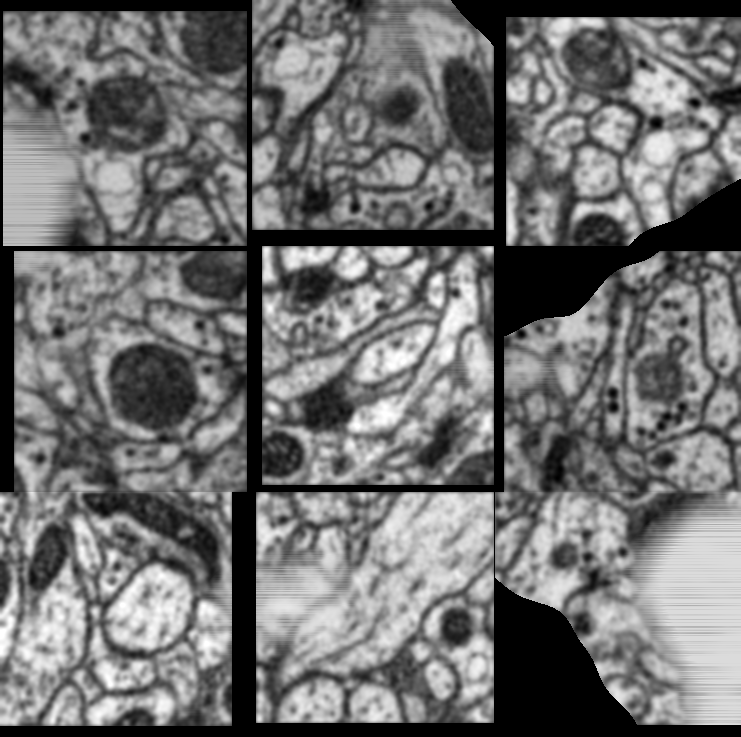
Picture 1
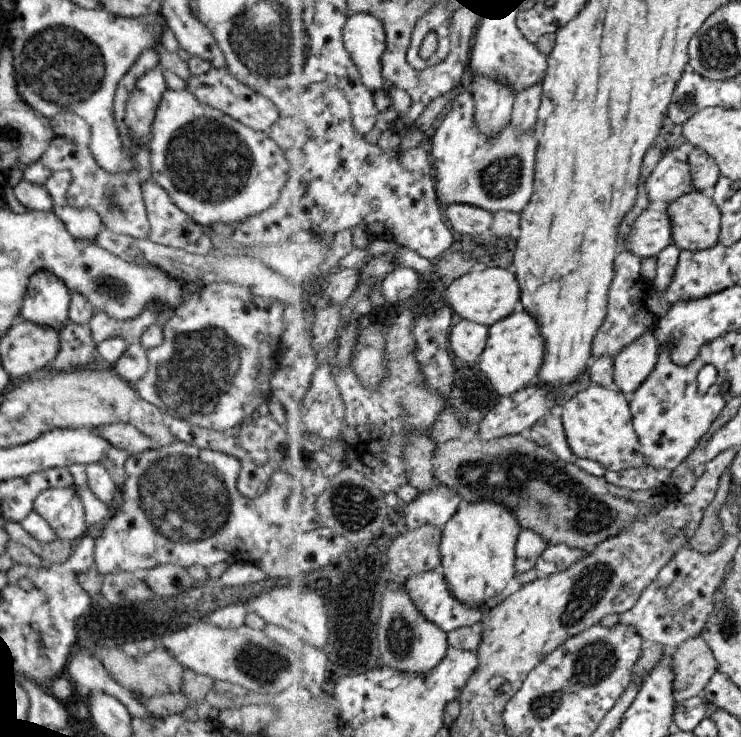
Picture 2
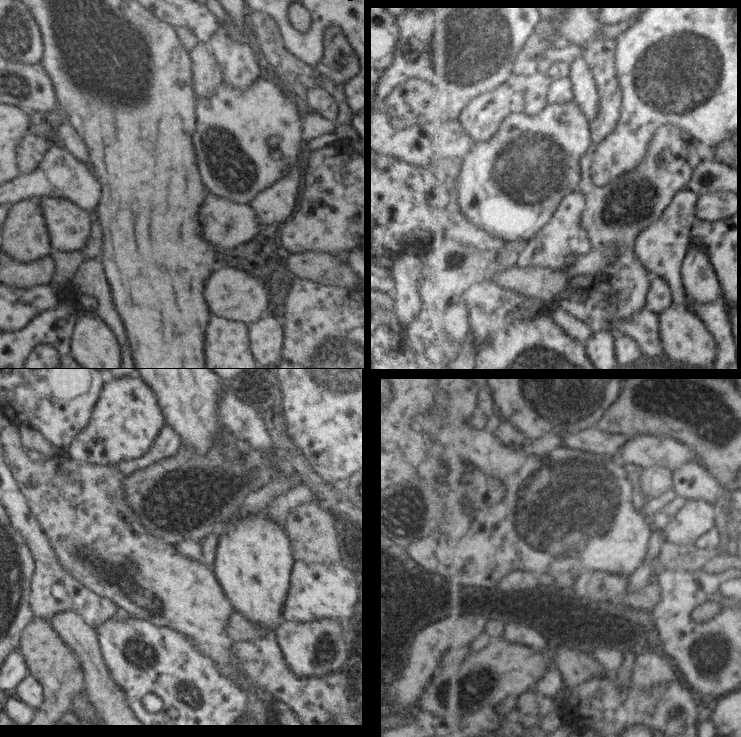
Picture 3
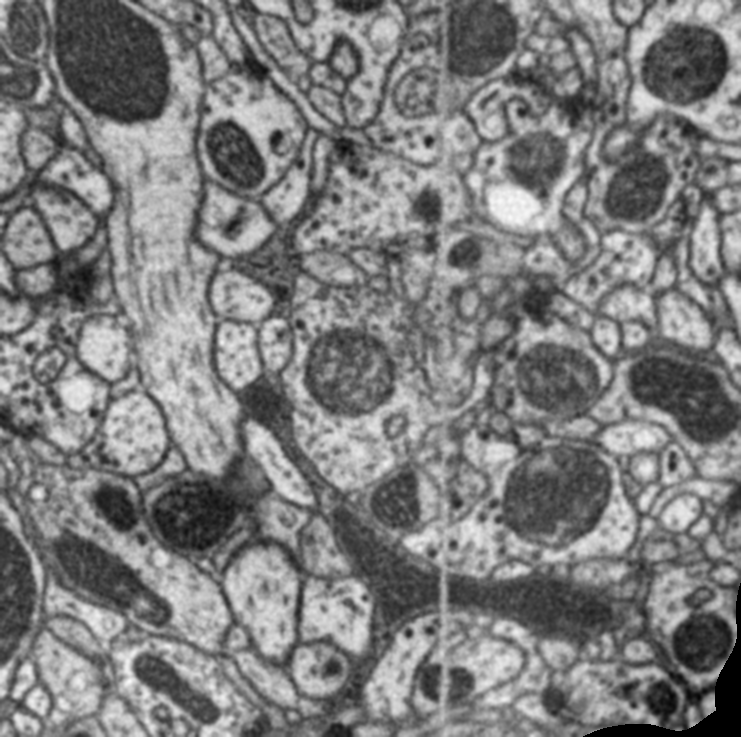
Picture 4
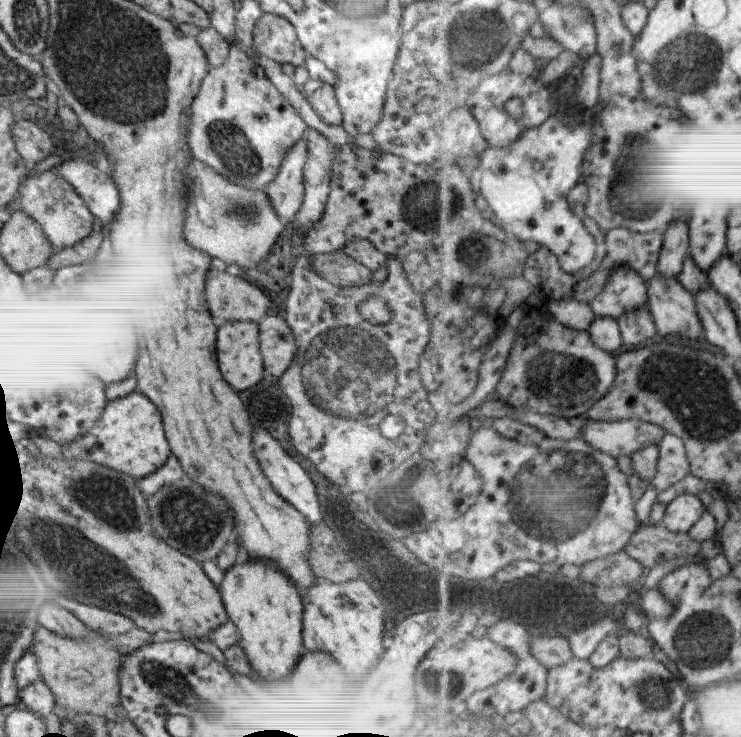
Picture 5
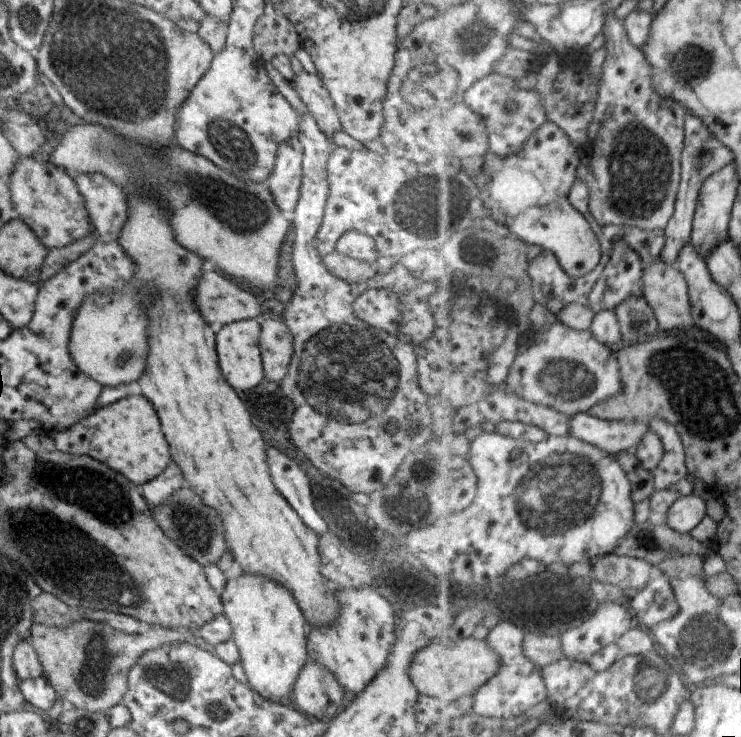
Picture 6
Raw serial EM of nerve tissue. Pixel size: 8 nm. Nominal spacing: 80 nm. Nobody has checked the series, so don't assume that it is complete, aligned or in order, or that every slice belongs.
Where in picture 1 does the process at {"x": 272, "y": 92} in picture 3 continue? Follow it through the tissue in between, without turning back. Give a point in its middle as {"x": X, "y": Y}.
{"x": 481, "y": 664}

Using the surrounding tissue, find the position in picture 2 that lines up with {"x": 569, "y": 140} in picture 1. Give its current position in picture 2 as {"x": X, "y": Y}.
{"x": 61, "y": 356}

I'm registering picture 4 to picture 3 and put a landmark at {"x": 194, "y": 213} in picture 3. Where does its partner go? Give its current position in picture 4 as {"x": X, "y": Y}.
{"x": 201, "y": 214}

